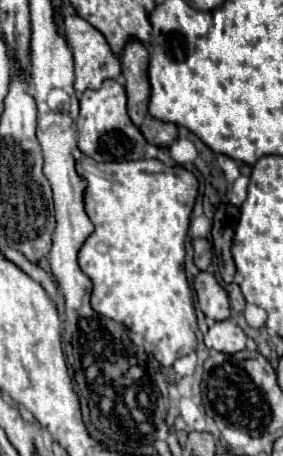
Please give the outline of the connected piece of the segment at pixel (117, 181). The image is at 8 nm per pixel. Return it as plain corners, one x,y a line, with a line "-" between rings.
83,157
77,163
77,173
87,181
83,203
85,213
95,225
95,231
79,251
81,271
93,281
91,307
107,319
123,323
135,345
141,345
153,353
163,367
171,367
179,357
193,353
197,347
197,337
193,331
197,317
193,295
183,271
183,261
189,217
198,195
198,181
193,173
183,167
166,166
157,159
97,163
91,157

